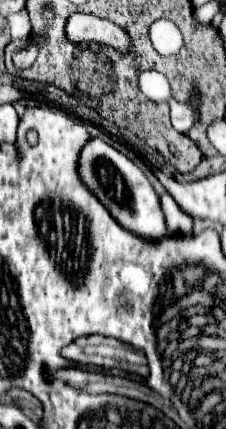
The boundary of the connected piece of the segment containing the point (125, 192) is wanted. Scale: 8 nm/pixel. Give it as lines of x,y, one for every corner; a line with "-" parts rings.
91,139
79,157
79,175
83,175
83,183
95,191
97,199
109,209
111,217
133,235
145,241
161,241
169,237
165,215
161,211
159,195
155,193
153,185
145,177
145,173
123,153
113,149
101,139

